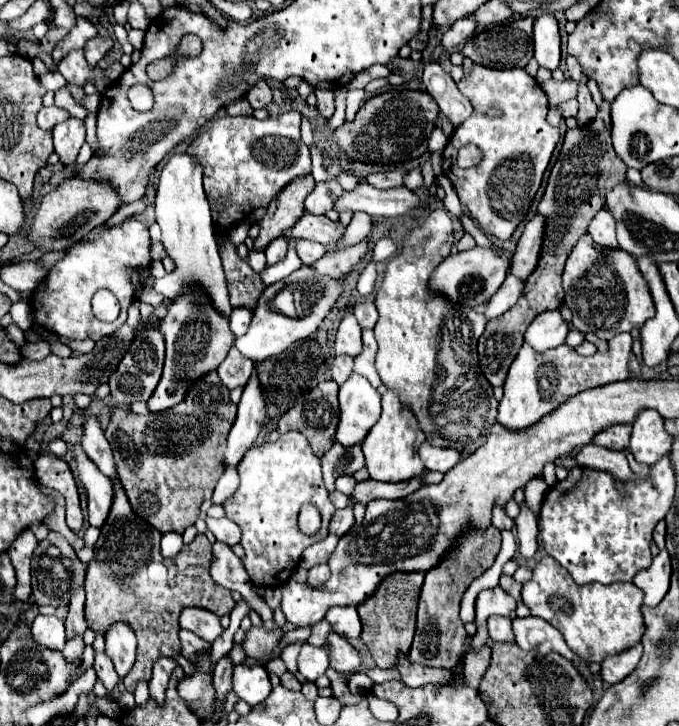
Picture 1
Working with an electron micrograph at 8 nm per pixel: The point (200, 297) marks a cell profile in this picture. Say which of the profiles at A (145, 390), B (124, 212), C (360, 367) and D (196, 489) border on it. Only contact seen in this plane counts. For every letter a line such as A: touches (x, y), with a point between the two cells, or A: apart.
A: touches (163, 363)
B: apart
C: apart
D: touches (185, 392)

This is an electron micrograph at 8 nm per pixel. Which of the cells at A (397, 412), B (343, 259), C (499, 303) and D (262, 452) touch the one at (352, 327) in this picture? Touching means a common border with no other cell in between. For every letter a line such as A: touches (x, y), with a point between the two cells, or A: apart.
A: apart
B: apart
C: apart
D: apart

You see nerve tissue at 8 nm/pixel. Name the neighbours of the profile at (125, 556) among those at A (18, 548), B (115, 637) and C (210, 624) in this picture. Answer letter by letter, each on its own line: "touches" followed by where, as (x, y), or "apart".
A: apart
B: touches (136, 641)
C: touches (198, 607)

